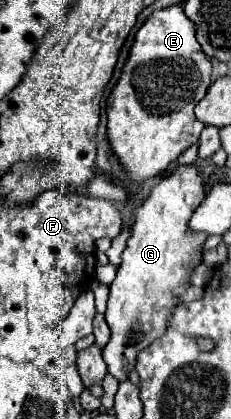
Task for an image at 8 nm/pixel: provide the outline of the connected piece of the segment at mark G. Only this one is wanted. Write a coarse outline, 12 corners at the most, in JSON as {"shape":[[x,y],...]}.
{"shape":[[172,165],[136,211],[110,283],[102,349],[128,379],[166,331],[208,237],[204,185]]}

